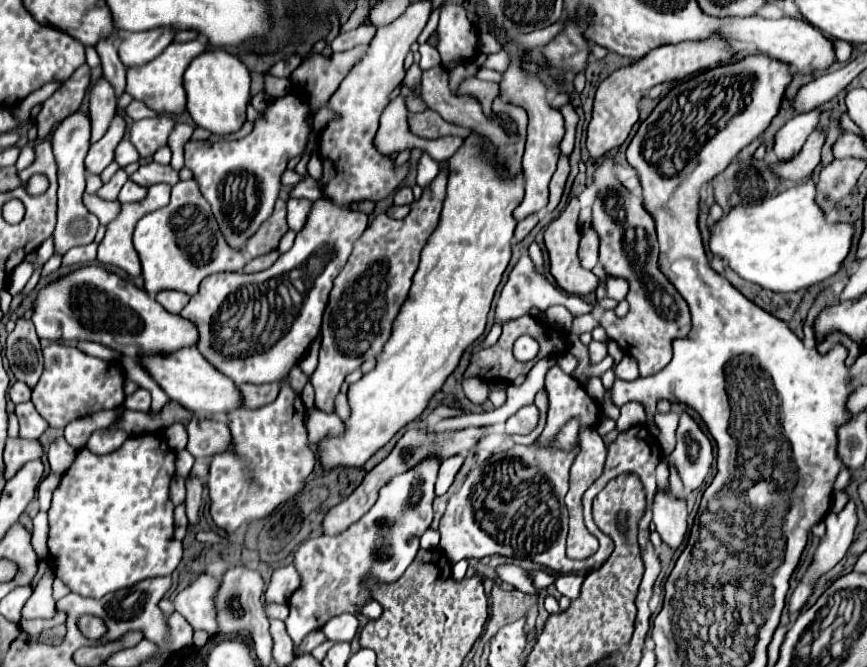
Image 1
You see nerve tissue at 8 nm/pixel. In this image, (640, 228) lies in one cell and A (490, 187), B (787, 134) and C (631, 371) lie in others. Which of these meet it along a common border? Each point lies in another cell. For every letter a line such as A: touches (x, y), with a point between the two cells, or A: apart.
A: apart
B: apart
C: touches (636, 361)

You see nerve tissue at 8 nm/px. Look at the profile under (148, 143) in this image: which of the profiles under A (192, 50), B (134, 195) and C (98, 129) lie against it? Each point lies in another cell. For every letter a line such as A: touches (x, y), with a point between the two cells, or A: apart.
A: touches (167, 114)
B: apart
C: apart

